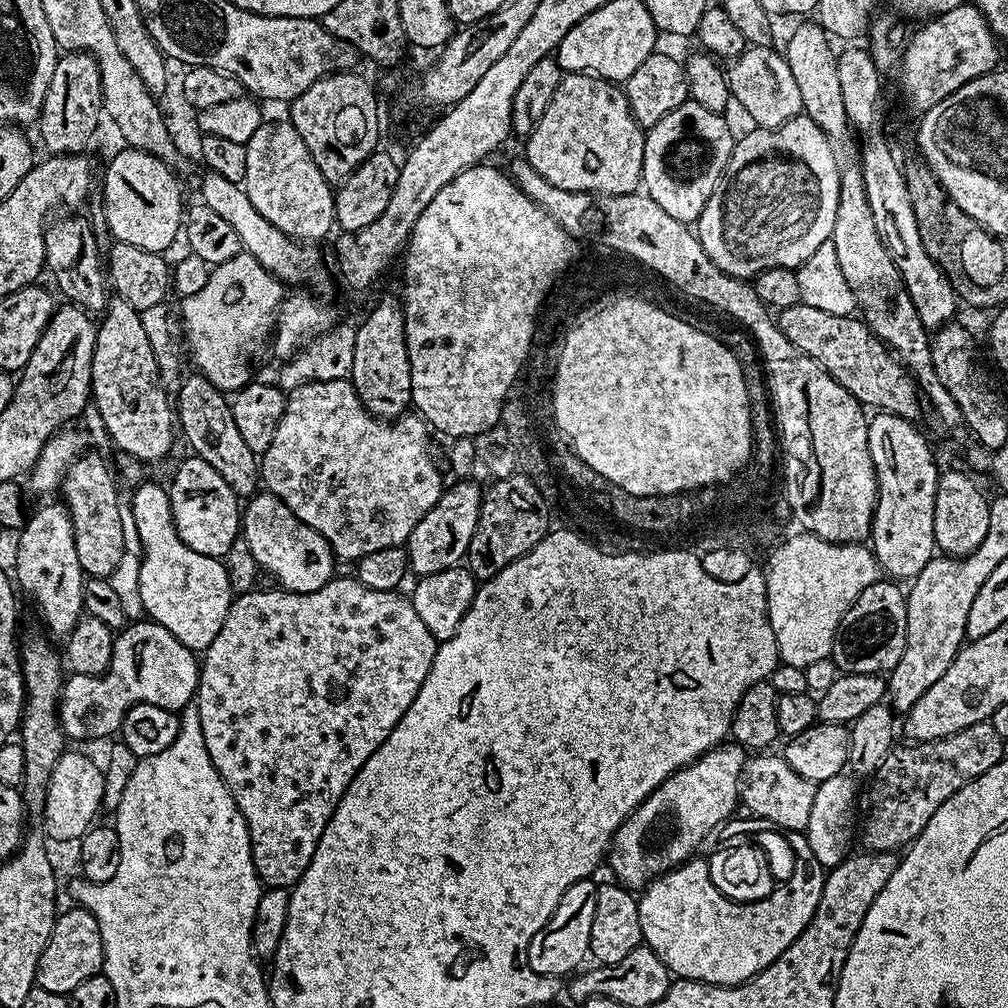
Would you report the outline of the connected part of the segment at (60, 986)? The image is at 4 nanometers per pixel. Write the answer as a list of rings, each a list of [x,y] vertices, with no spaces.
[[[72,906],[69,912],[61,911],[46,942],[46,950],[42,950],[42,958],[38,958],[36,987],[62,996],[82,986],[86,978],[101,975],[103,967],[102,930],[98,930],[94,914],[79,906]]]

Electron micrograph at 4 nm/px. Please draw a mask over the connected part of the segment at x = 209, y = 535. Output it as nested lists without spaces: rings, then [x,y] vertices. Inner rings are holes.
[[[197,456],[189,457],[177,468],[167,487],[175,529],[190,550],[223,558],[238,539],[242,528],[240,500],[210,464]]]

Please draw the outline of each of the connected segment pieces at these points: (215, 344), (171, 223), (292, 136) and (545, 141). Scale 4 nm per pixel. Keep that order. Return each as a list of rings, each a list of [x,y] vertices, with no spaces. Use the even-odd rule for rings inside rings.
[[[241,252],[228,262],[215,265],[211,276],[202,290],[197,294],[183,297],[182,318],[186,328],[188,344],[192,347],[192,360],[198,372],[207,378],[214,387],[225,394],[235,394],[253,379],[252,368],[248,363],[252,360],[252,351],[256,344],[269,339],[273,331],[272,316],[277,311],[284,297],[284,286],[275,276],[257,262],[248,253]]]
[[[121,147],[121,152],[108,164],[104,172],[104,213],[108,223],[108,232],[116,235],[115,239],[122,244],[138,246],[142,250],[150,250],[161,254],[181,235],[182,221],[186,211],[186,200],[180,197],[180,184],[165,161],[151,156],[137,148]]]
[[[265,119],[263,124],[254,130],[250,142],[244,145],[246,150],[246,176],[242,183],[244,193],[250,198],[250,203],[270,226],[282,230],[292,240],[301,242],[320,242],[320,239],[327,234],[336,224],[336,197],[333,185],[314,166],[314,158],[310,158],[310,150],[306,150],[306,142],[294,130],[294,126],[287,119],[272,120]]]
[[[565,73],[550,106],[525,139],[524,157],[540,176],[562,190],[633,194],[642,184],[645,135],[617,83],[591,73]]]

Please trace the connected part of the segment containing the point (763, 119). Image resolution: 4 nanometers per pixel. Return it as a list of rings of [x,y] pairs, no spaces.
[[[749,45],[727,67],[728,85],[733,101],[760,128],[780,128],[786,121],[801,115],[802,98],[785,57],[771,45]]]

